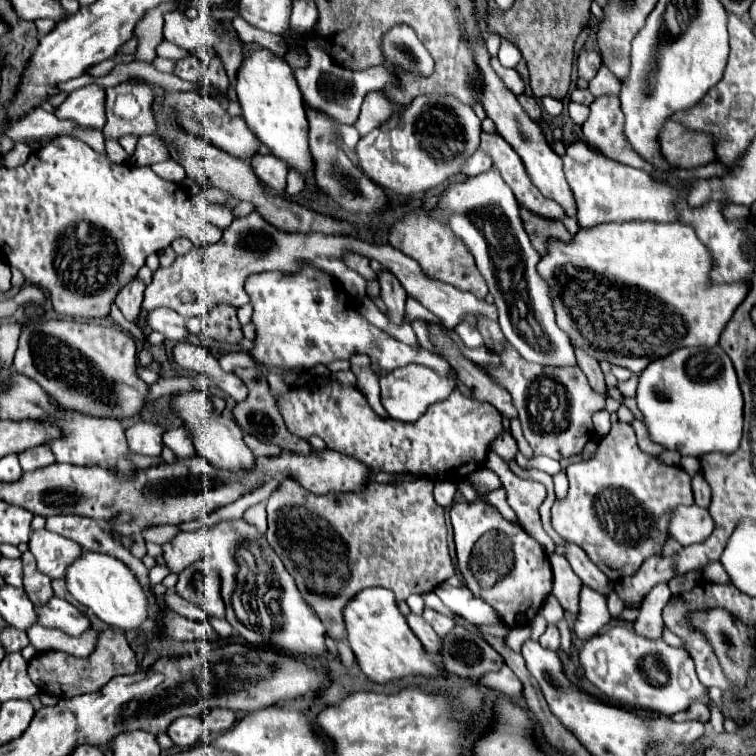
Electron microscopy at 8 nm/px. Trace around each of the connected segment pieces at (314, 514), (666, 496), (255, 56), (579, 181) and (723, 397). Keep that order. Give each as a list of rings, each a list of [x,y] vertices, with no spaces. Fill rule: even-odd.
[[[424,479],[404,481],[400,485],[370,482],[360,493],[330,491],[326,495],[314,495],[298,481],[282,481],[280,487],[268,499],[268,531],[266,539],[276,555],[282,559],[286,571],[294,577],[306,603],[322,619],[328,637],[336,643],[346,639],[344,607],[356,593],[368,587],[384,587],[394,591],[396,601],[406,601],[410,595],[424,595],[450,575],[454,565],[448,553],[447,529],[444,509],[434,501],[432,483]]]
[[[622,421],[612,423],[610,433],[600,439],[594,459],[572,463],[566,473],[570,489],[564,501],[556,501],[552,505],[552,527],[570,543],[580,545],[592,563],[606,571],[612,581],[624,575],[634,575],[648,557],[662,555],[662,545],[668,539],[670,509],[694,503],[690,475],[682,467],[666,465],[656,455],[644,453],[636,443],[634,427]]]
[[[254,51],[242,61],[242,67],[238,69],[236,93],[242,115],[258,141],[264,143],[272,155],[286,161],[290,169],[308,179],[308,175],[314,171],[314,157],[308,147],[308,121],[304,115],[302,93],[288,63],[270,51]]]
[[[576,139],[574,143],[568,145],[564,153],[564,175],[576,201],[578,225],[584,229],[600,225],[600,223],[612,223],[612,221],[666,221],[666,223],[676,221],[676,211],[672,205],[676,199],[676,191],[668,189],[666,185],[654,183],[650,175],[642,169],[634,169],[630,165],[604,157],[600,151],[594,151],[586,141]]]
[[[696,347],[696,349],[678,349],[660,361],[652,361],[648,369],[640,375],[638,409],[644,415],[652,441],[666,445],[668,449],[678,451],[680,455],[700,457],[710,451],[732,453],[738,449],[742,439],[742,393],[738,387],[738,377],[734,365],[722,347]]]

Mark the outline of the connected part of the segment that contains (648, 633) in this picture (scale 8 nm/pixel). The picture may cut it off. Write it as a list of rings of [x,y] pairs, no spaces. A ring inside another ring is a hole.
[[[660,583],[648,593],[648,597],[644,597],[642,613],[640,613],[638,621],[634,623],[636,633],[640,633],[648,639],[662,639],[662,633],[666,629],[666,623],[662,619],[662,609],[666,607],[670,595],[672,593],[670,593],[668,585]]]

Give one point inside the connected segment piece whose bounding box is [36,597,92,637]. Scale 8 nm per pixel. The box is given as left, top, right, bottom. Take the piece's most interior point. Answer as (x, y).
(58, 613)

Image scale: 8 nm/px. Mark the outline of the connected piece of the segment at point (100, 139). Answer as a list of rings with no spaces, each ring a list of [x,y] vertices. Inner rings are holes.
[[[75,129],[70,133],[70,136],[81,139],[98,153],[106,154],[104,135],[101,131],[92,129]]]

